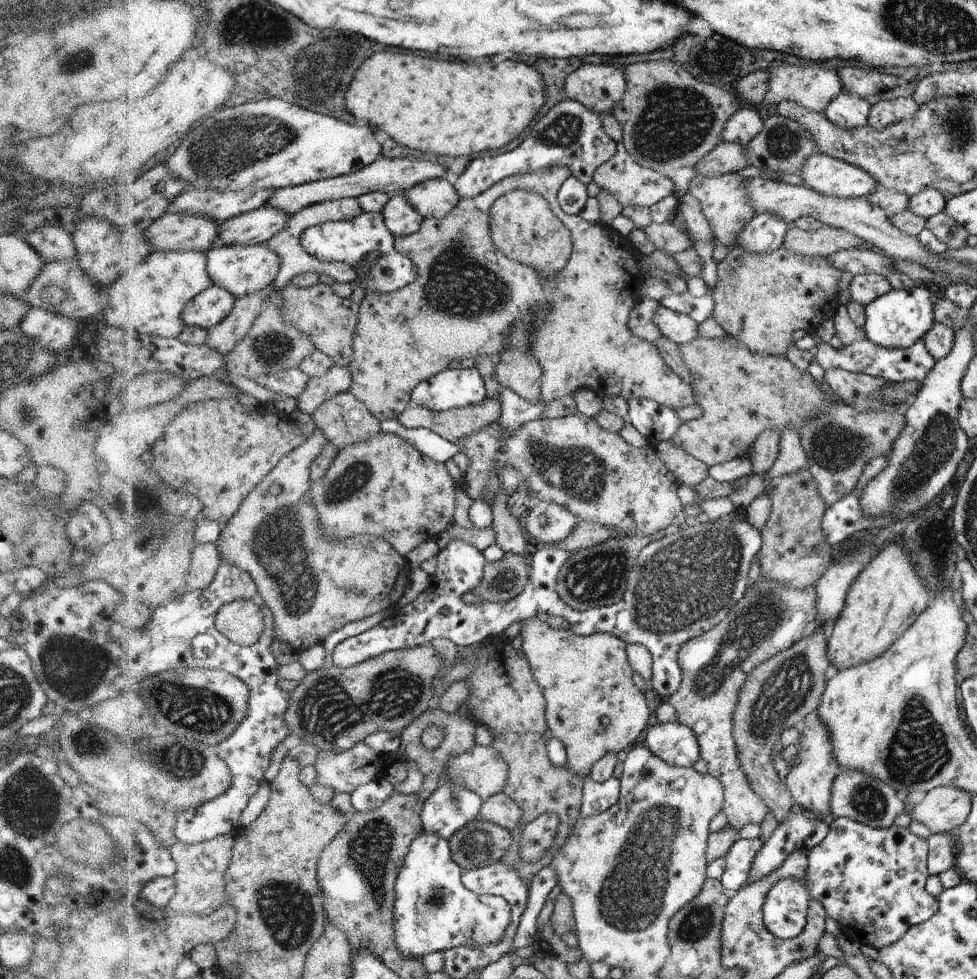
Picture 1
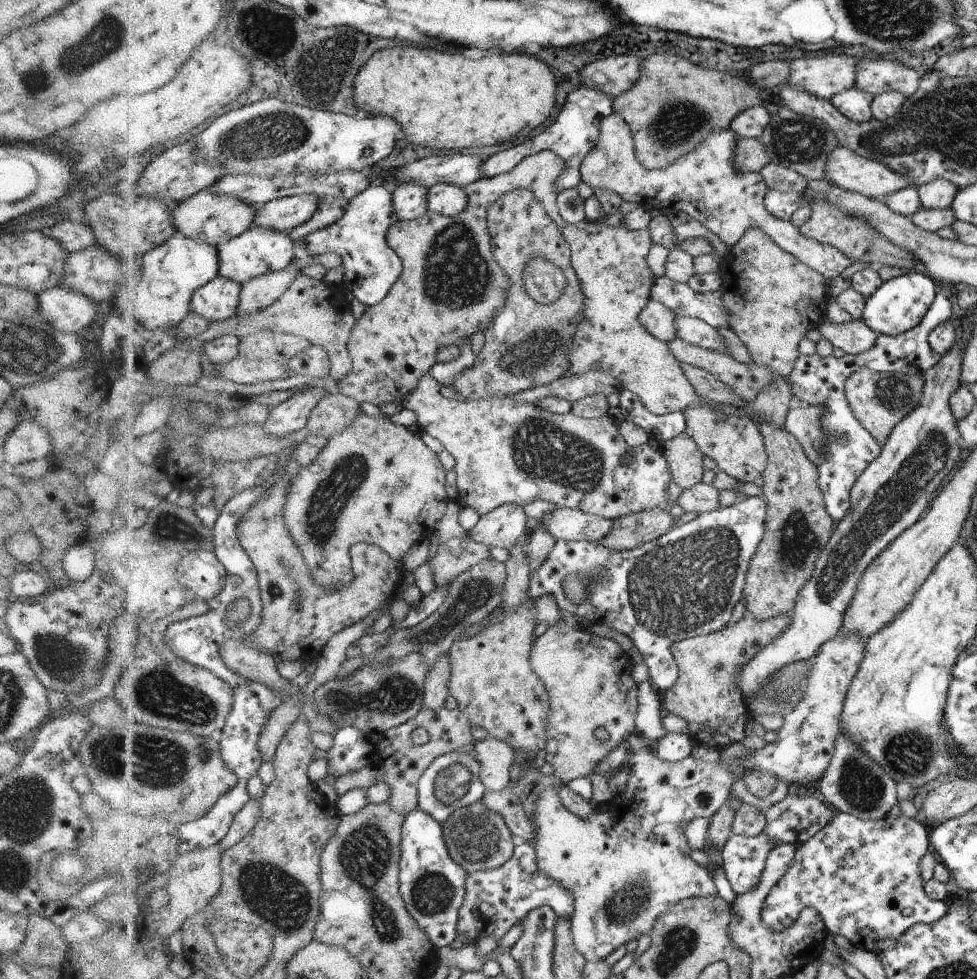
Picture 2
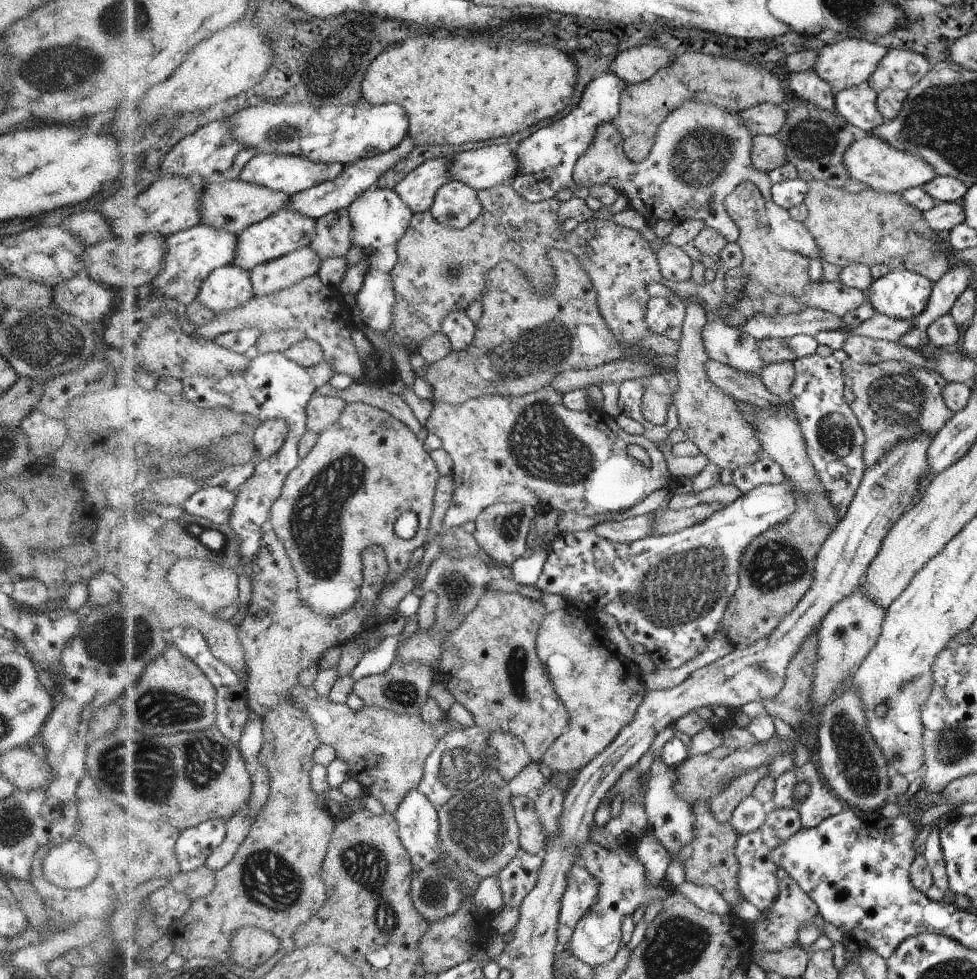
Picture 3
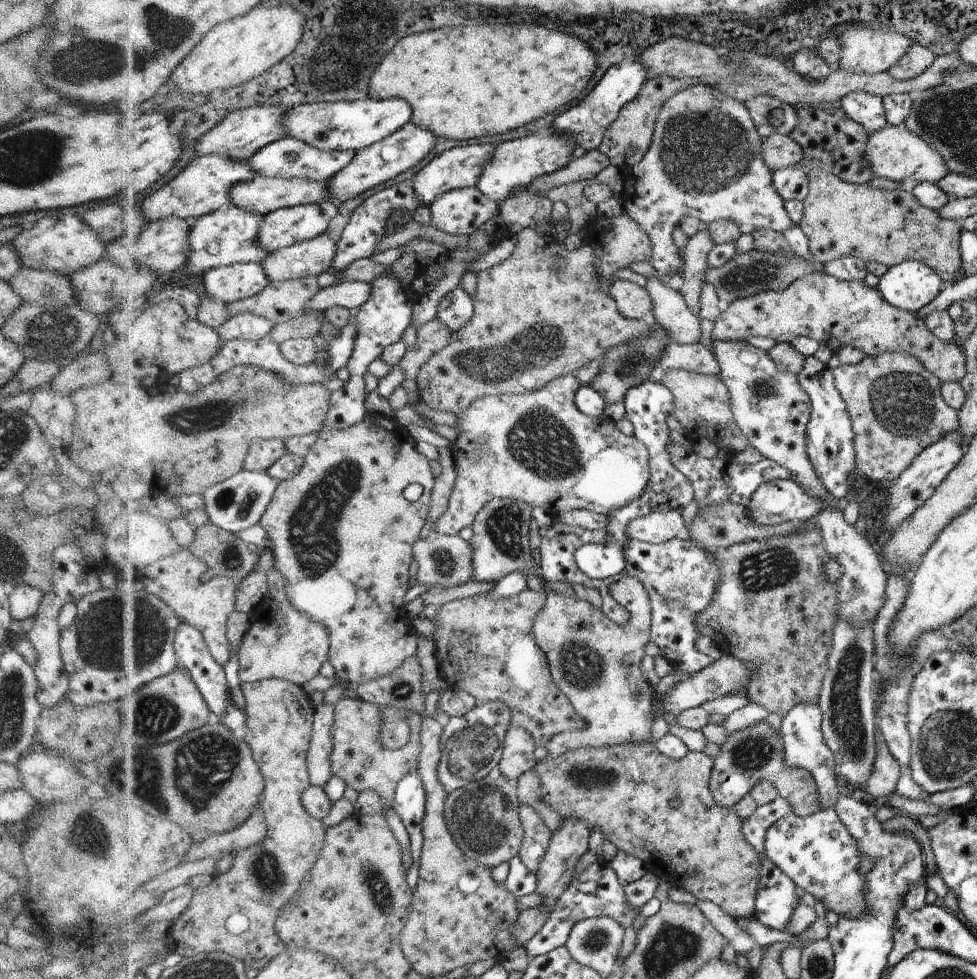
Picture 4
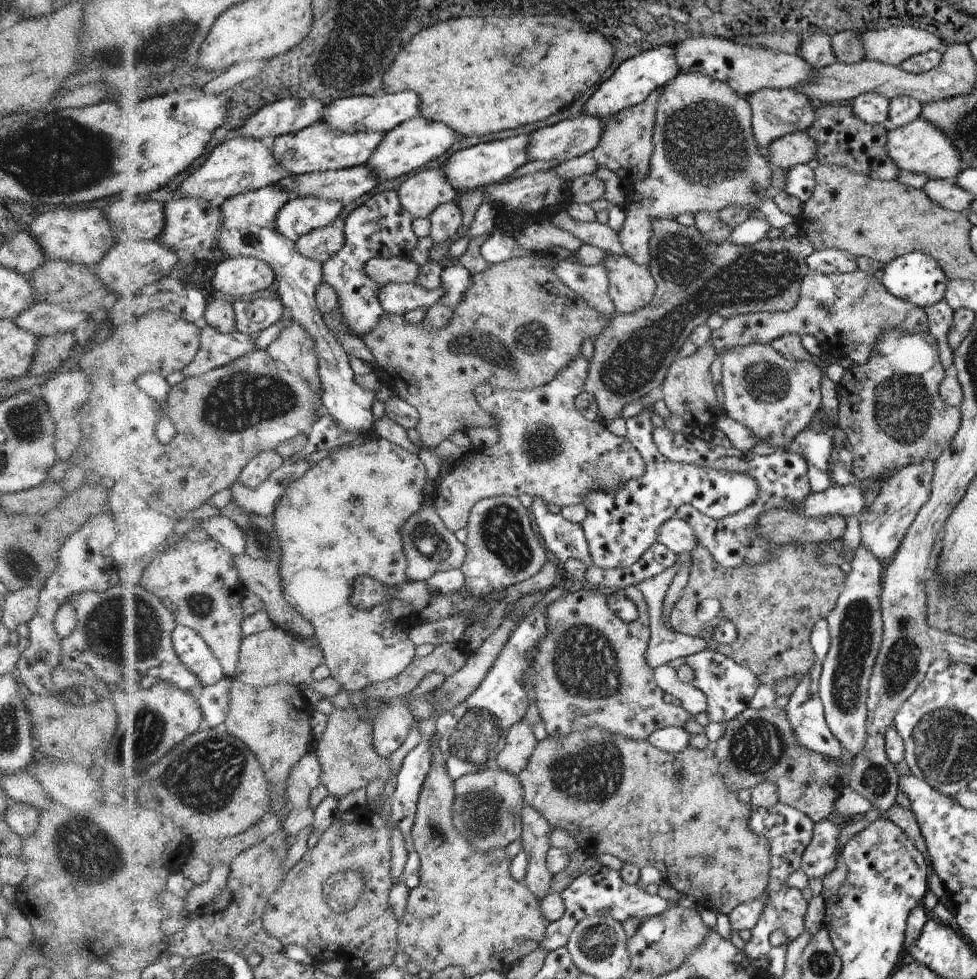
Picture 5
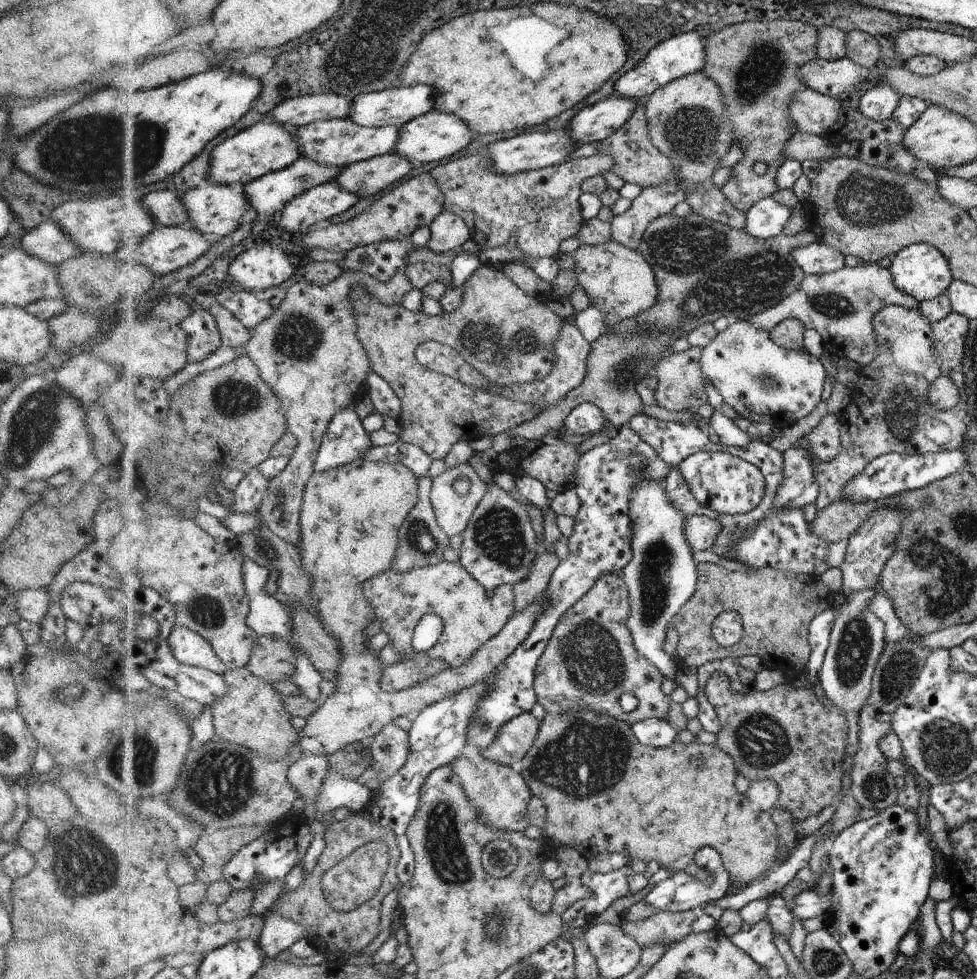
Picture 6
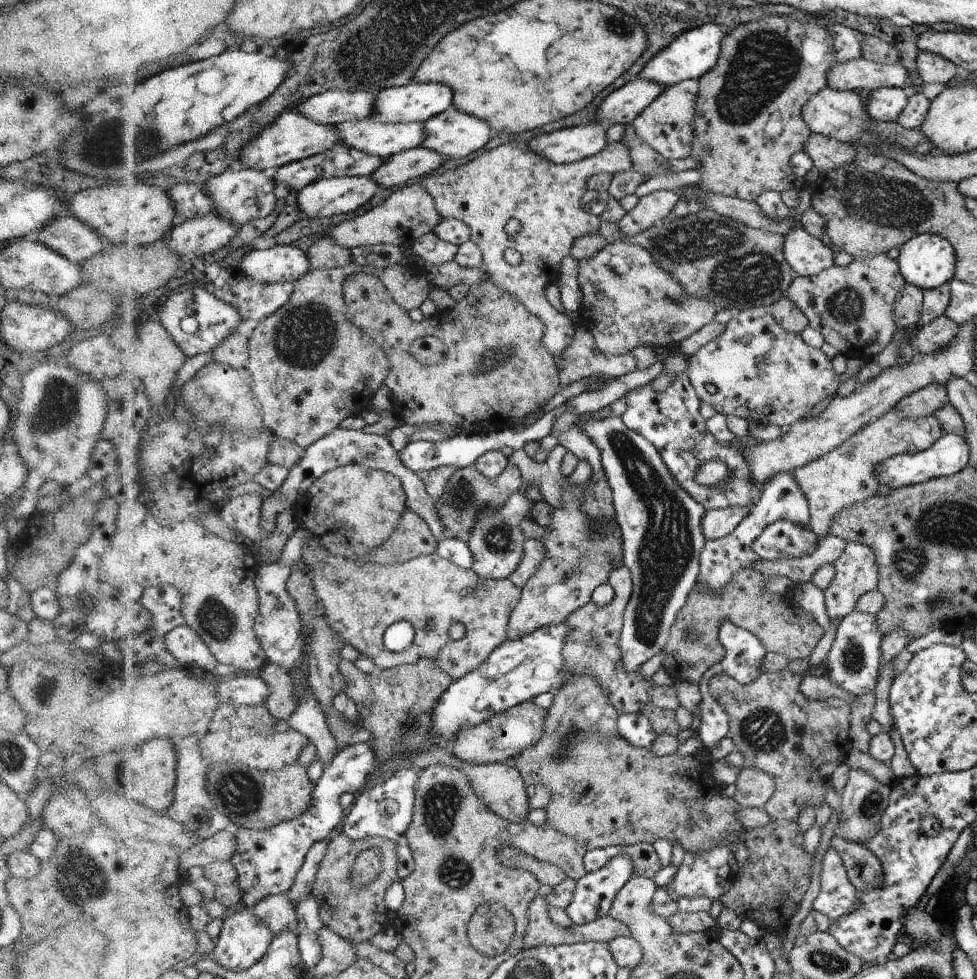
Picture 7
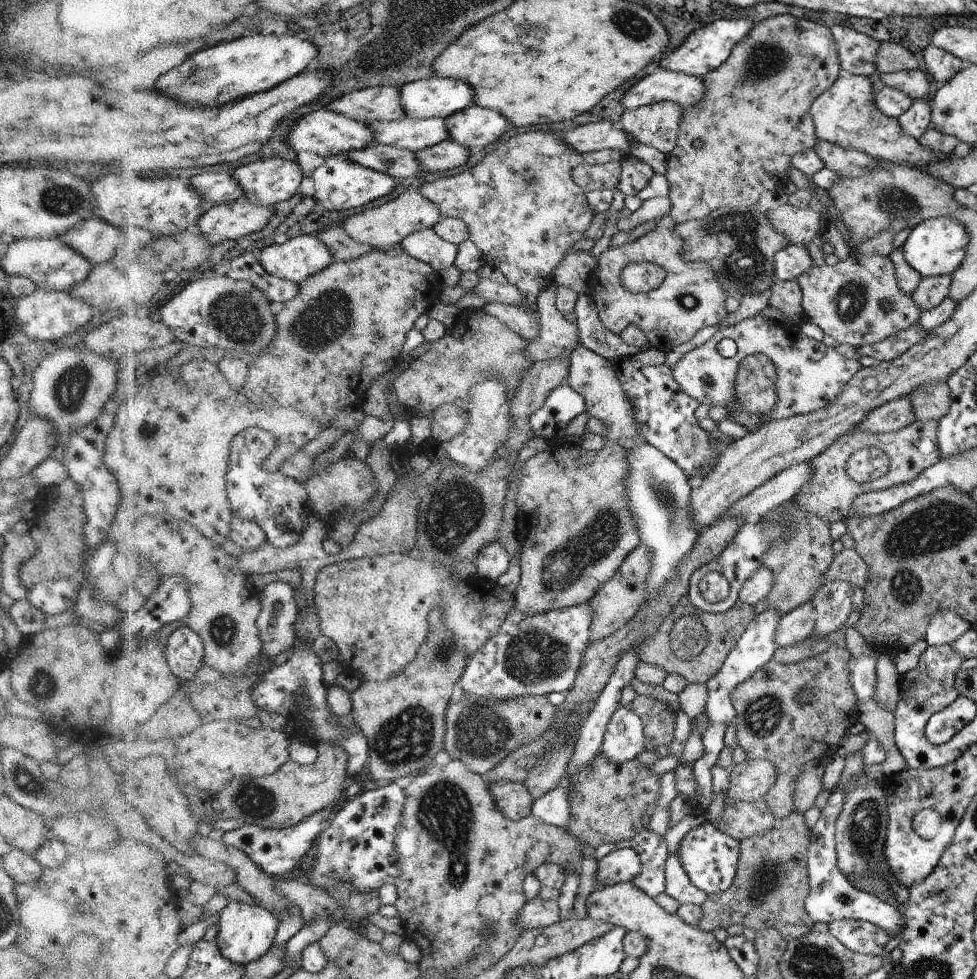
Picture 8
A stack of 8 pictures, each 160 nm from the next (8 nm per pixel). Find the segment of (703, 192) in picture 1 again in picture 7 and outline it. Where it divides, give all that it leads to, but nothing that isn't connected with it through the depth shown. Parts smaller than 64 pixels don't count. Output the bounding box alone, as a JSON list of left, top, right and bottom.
[617,79,699,236]

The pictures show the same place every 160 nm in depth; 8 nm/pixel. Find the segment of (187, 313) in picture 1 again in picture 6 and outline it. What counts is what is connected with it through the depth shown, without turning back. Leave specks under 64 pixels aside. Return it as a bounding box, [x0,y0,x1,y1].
[230,241,298,291]

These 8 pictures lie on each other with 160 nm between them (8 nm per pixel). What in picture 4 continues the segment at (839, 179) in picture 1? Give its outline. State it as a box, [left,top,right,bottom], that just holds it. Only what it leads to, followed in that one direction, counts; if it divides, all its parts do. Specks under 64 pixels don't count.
[866,123,950,183]

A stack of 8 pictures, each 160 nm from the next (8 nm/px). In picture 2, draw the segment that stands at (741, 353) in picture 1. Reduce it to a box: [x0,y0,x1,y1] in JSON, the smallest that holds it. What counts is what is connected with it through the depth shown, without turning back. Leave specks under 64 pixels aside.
[666,337,774,402]

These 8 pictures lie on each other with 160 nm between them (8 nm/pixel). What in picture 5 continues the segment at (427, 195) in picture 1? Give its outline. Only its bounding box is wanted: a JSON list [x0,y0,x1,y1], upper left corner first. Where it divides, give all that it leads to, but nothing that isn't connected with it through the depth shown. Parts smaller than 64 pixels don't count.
[429,201,462,248]

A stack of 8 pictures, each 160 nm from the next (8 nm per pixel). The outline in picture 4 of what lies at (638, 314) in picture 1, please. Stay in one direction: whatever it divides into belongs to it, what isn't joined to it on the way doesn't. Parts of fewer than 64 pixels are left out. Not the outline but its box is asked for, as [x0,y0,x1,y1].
[646,276,701,343]

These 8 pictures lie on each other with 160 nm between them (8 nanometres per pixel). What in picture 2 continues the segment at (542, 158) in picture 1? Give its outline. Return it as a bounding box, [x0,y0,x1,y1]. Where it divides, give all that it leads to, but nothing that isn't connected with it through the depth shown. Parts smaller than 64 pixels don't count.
[482,84,615,194]

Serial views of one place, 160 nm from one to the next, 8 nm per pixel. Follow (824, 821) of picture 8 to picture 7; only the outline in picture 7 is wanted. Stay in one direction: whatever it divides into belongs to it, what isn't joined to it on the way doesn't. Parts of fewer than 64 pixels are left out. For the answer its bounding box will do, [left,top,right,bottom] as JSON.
[813,848,857,922]

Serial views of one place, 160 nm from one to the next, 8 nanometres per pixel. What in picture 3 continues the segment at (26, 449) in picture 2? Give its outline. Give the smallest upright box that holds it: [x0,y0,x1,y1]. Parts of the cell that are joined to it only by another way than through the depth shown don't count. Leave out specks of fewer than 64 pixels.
[20,409,68,456]

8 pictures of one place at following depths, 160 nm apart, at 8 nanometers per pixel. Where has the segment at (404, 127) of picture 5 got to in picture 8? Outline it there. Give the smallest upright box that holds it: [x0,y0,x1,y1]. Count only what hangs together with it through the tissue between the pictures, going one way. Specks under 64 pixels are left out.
[445,103,510,152]

